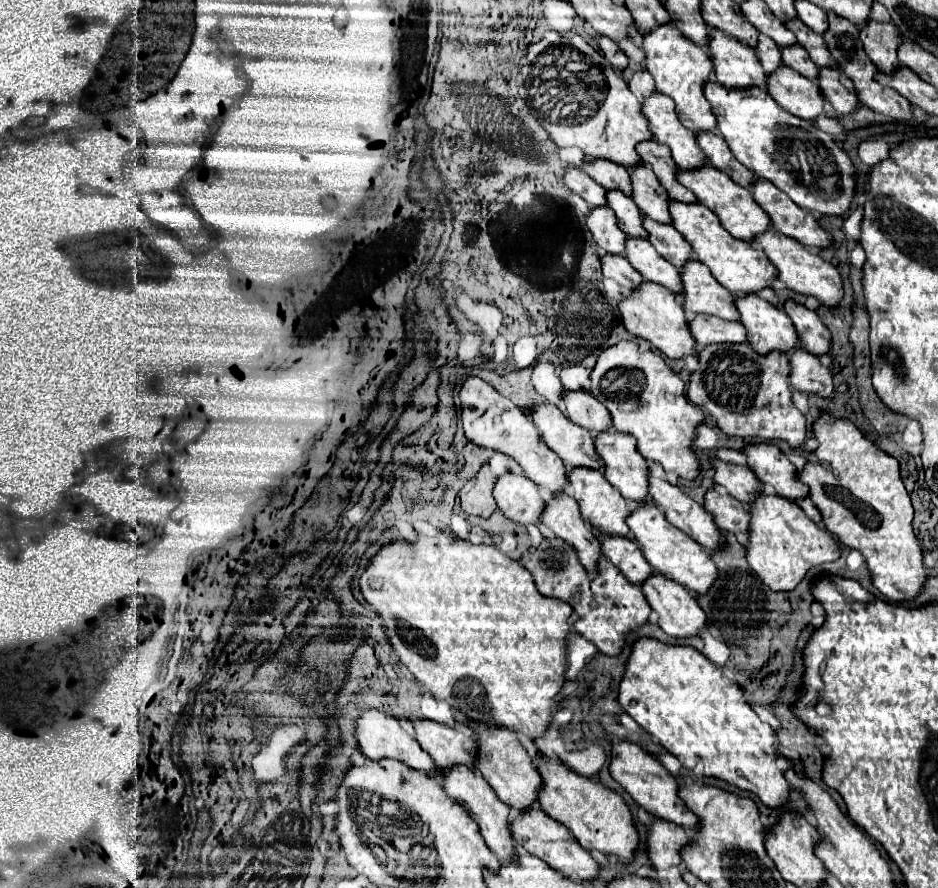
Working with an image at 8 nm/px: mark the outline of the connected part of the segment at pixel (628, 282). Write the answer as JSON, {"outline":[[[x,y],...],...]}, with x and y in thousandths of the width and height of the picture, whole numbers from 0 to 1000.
{"outline":[[[645,286],[645,288],[641,288],[641,297],[643,297],[643,311],[654,313],[668,329],[673,329],[673,327],[681,324],[681,320],[686,320],[686,311],[671,297],[671,293],[666,288]]]}

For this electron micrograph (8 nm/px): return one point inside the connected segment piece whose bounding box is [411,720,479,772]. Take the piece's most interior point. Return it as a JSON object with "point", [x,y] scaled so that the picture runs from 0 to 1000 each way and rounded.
{"point":[479,841]}

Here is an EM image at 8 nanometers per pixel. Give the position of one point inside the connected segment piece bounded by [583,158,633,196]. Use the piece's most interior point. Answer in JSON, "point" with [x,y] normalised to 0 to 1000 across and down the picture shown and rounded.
{"point":[652,198]}

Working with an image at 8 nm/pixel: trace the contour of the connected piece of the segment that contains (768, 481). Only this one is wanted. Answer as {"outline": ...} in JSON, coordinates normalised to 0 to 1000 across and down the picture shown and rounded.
{"outline":[[[801,500],[792,511],[799,518],[799,527],[822,554],[841,563],[856,563],[862,559],[862,550],[852,543],[848,525],[828,500]]]}

